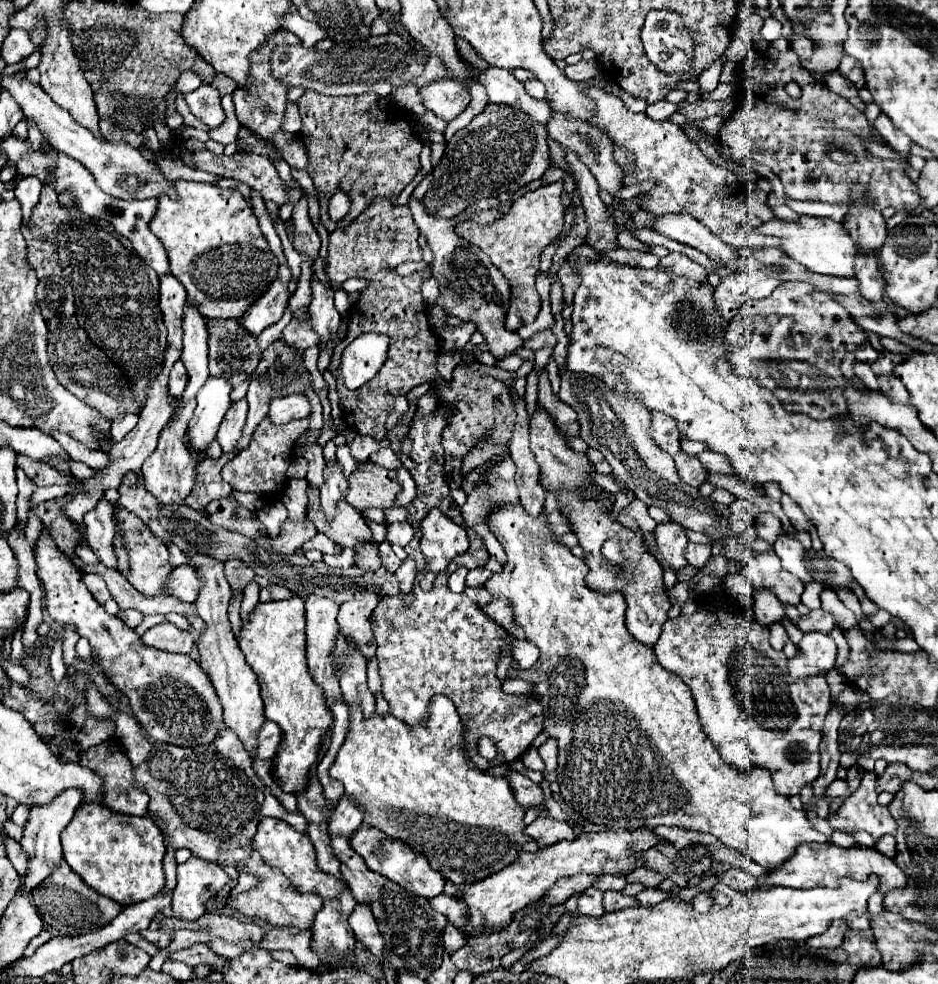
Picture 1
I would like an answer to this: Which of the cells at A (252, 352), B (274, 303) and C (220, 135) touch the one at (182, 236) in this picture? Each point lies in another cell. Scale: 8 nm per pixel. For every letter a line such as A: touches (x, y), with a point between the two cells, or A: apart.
A: touches (223, 318)
B: touches (256, 299)
C: apart

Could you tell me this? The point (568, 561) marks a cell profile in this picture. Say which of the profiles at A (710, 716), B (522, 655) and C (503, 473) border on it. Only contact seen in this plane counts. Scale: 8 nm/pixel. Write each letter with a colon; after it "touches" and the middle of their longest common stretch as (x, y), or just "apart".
A: touches (708, 735)
B: touches (536, 659)
C: touches (494, 533)

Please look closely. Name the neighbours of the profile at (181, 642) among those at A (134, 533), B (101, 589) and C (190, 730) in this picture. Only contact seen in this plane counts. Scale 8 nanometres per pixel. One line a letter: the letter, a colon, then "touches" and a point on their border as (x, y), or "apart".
A: apart
B: apart
C: touches (160, 649)

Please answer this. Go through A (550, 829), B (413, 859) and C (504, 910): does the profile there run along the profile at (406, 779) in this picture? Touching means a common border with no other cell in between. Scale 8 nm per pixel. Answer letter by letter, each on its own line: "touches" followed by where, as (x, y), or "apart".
A: touches (525, 834)
B: touches (409, 847)
C: touches (494, 873)

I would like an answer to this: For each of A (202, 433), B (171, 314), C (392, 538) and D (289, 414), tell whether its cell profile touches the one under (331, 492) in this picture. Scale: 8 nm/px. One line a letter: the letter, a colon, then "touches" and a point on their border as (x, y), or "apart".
A: apart
B: apart
C: apart
D: apart

